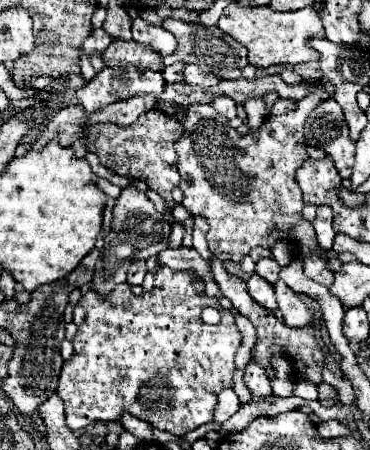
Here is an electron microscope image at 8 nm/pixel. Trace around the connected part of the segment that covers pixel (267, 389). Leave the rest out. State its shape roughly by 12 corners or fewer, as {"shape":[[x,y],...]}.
{"shape":[[248,363],[244,383],[254,397],[272,395],[270,379],[258,363]]}

